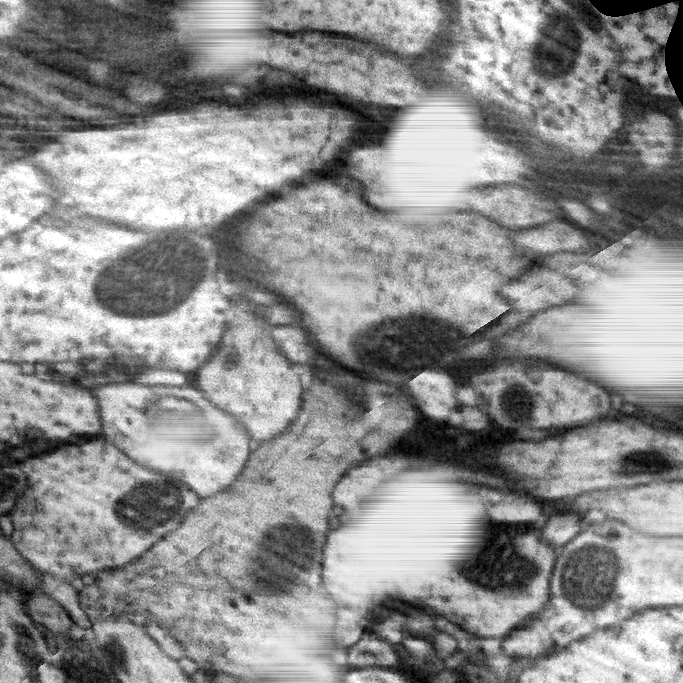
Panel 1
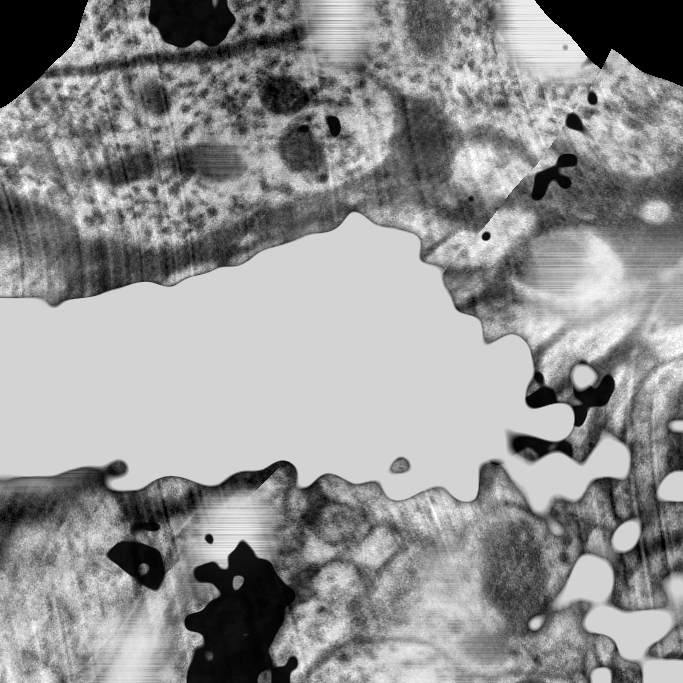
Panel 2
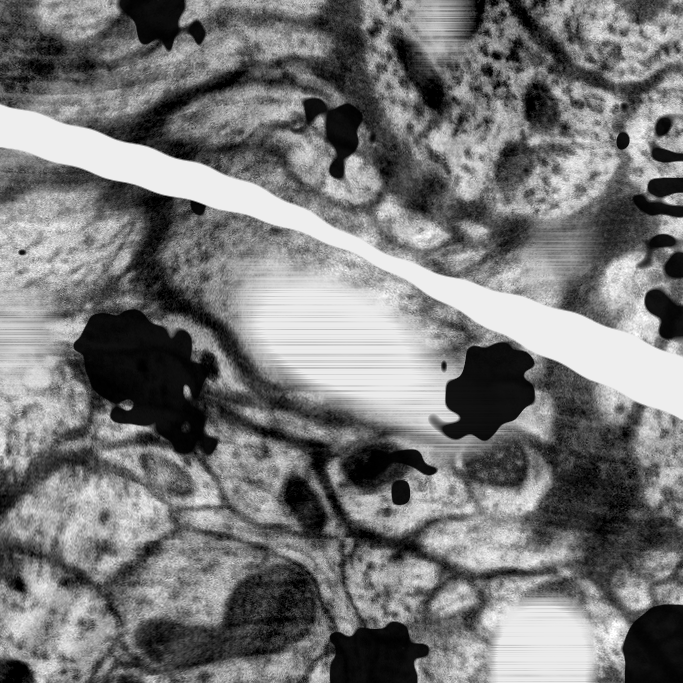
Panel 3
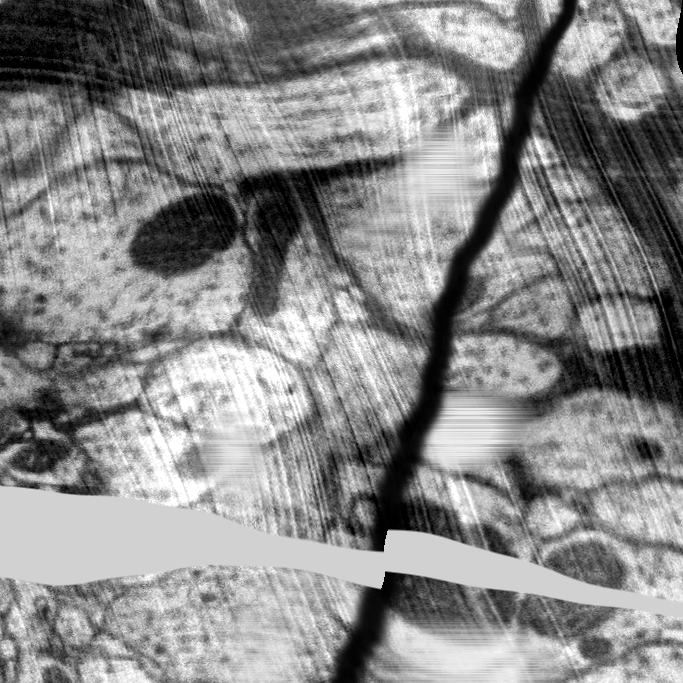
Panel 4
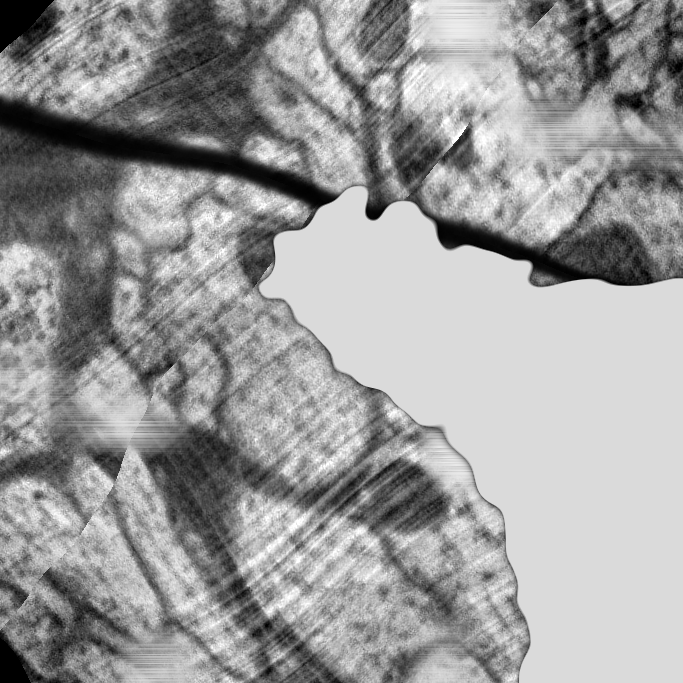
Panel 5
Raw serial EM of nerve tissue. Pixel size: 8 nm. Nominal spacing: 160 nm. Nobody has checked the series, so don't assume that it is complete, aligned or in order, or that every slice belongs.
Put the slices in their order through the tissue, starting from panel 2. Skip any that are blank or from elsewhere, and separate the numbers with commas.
2, 3, 5, 1, 4

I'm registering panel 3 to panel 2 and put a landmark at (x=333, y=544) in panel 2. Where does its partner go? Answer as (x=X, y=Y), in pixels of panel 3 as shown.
(x=149, y=477)

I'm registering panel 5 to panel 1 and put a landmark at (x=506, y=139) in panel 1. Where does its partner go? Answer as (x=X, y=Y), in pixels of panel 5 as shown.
(x=39, y=335)

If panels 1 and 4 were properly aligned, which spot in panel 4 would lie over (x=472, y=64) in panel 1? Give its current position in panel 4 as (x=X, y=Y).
(x=524, y=30)

